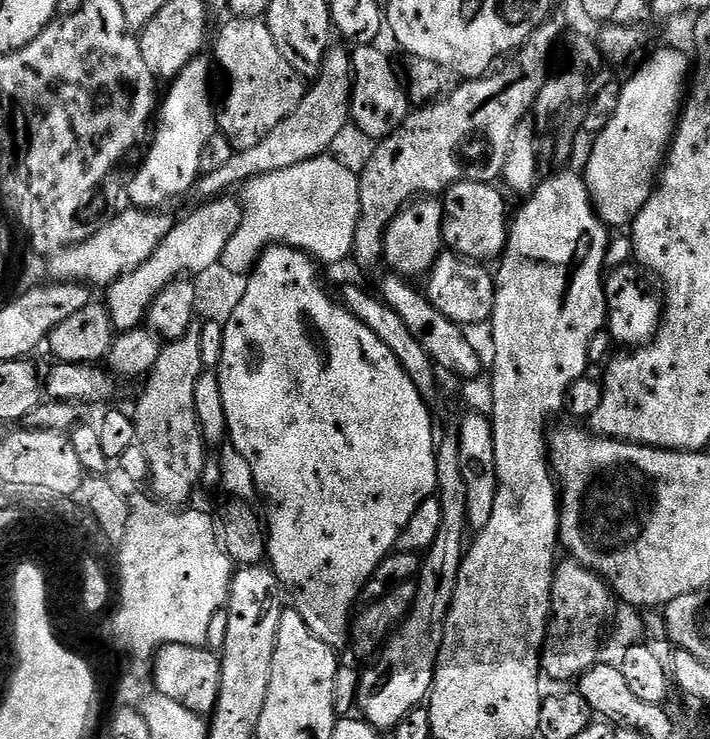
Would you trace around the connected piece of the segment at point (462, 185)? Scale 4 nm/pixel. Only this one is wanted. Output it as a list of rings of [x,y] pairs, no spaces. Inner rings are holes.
[[[463,180],[445,190],[442,194],[442,234],[447,251],[477,262],[489,262],[488,260],[492,259],[495,261],[504,255],[504,248],[508,245],[510,212],[508,216],[508,204],[496,187],[495,183],[483,184]]]

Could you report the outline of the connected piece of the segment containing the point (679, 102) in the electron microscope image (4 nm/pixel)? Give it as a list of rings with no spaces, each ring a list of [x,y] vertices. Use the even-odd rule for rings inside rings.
[[[660,48],[628,81],[623,81],[618,110],[614,118],[610,118],[610,126],[606,126],[606,130],[602,130],[595,137],[596,145],[588,156],[588,172],[586,171],[586,183],[588,193],[592,196],[592,204],[609,229],[616,230],[623,224],[624,227],[631,225],[642,206],[646,206],[646,202],[652,197],[652,189],[658,183],[658,173],[668,155],[669,145],[682,115],[689,76],[689,57],[687,60],[676,48]]]

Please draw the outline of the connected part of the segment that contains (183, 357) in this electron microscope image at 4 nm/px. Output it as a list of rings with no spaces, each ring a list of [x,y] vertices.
[[[194,326],[185,336],[177,340],[169,340],[161,347],[158,362],[148,371],[143,381],[144,389],[136,400],[136,439],[138,445],[145,452],[146,462],[149,463],[149,477],[151,495],[161,502],[172,506],[180,506],[192,496],[192,491],[199,489],[200,475],[206,457],[204,436],[200,432],[198,414],[194,414],[194,386],[198,378],[206,371],[202,362],[202,346],[200,345],[200,330]]]

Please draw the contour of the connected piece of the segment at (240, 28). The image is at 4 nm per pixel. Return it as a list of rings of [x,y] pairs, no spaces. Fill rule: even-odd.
[[[232,18],[229,21],[214,36],[214,60],[228,79],[228,93],[218,112],[218,128],[233,144],[233,149],[241,150],[266,138],[295,110],[305,96],[306,80],[296,73],[286,58],[282,58],[282,54],[278,54],[278,46],[274,46],[274,37],[263,19]]]

